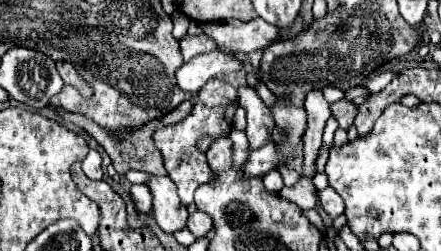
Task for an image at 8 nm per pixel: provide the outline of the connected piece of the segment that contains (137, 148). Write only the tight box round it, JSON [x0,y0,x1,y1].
[57,111,165,175]

